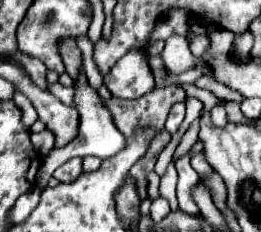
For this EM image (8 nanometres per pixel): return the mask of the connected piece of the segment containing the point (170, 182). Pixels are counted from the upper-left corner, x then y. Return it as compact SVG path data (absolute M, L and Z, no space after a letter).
M170 164L164 172L164 176L160 178L160 196L166 198L170 202L170 208L172 210L178 210L178 200L176 200L176 180L178 180L178 174L176 174L176 168L174 164Z

